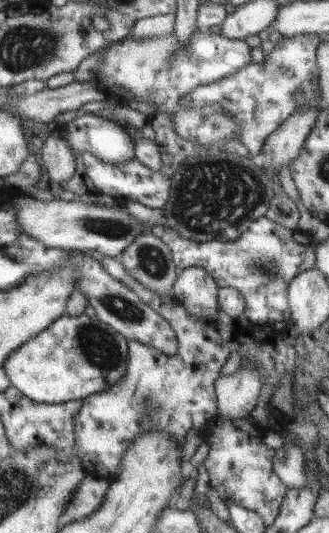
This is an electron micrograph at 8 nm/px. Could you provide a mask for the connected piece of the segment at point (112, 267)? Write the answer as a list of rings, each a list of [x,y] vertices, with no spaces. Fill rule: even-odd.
[[[105,256],[101,265],[113,279],[126,285],[134,291],[134,294],[138,294],[144,303],[148,303],[154,311],[162,315],[173,327],[179,340],[178,354],[175,357],[164,355],[160,350],[136,340],[128,341],[129,356],[125,374],[107,390],[85,398],[80,411],[74,415],[73,427],[76,441],[70,452],[82,459],[84,469],[89,474],[94,475],[96,479],[110,481],[118,477],[118,471],[122,469],[122,453],[130,449],[134,437],[148,431],[166,431],[168,435],[174,437],[174,441],[178,441],[178,445],[182,445],[190,430],[202,429],[209,420],[216,417],[215,381],[221,375],[222,367],[230,357],[231,345],[228,341],[224,341],[224,337],[213,322],[206,322],[196,315],[190,315],[184,307],[178,305],[172,295],[158,295],[133,279],[122,265],[119,256]]]

